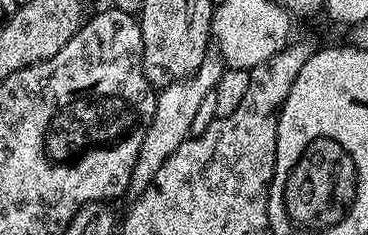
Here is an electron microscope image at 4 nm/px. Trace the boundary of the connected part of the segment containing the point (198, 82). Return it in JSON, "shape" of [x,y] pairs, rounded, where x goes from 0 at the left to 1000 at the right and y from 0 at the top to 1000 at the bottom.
{"shape":[[[571,221],[533,289],[533,306],[522,306],[500,340],[457,357],[427,387],[424,477],[413,494],[413,528],[391,579],[391,613],[380,621],[380,664],[370,672],[370,715],[359,723],[353,753],[356,830],[372,834],[394,817],[408,770],[424,749],[424,732],[435,732],[435,698],[446,698],[446,681],[467,664],[467,647],[478,647],[478,630],[489,630],[489,613],[519,583],[522,494],[533,494],[554,409],[582,396],[606,294],[603,251],[590,226]]]}

